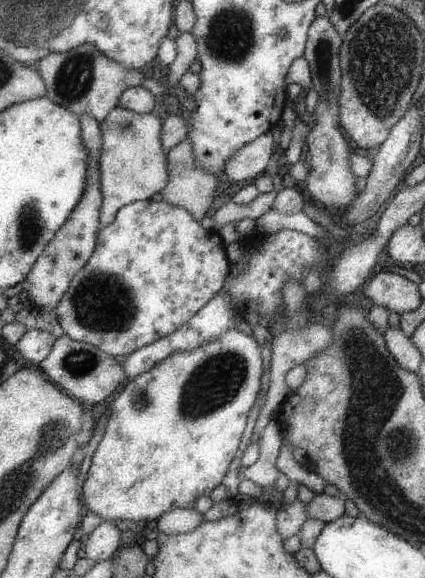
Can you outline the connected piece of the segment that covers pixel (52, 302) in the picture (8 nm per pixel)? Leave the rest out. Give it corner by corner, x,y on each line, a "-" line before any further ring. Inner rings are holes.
86,113
81,116
81,125
83,139
89,150
87,192
82,197
79,206
74,209
69,221
59,233
56,233
56,236
36,261
32,272
22,282
25,291
28,292
26,295
28,299
30,298
30,305
53,312
60,304
62,297
67,293
74,276
88,264
91,256
95,253
97,236
102,228
101,208
103,205
103,194
101,191
101,168
99,163
103,145
101,122
93,114

